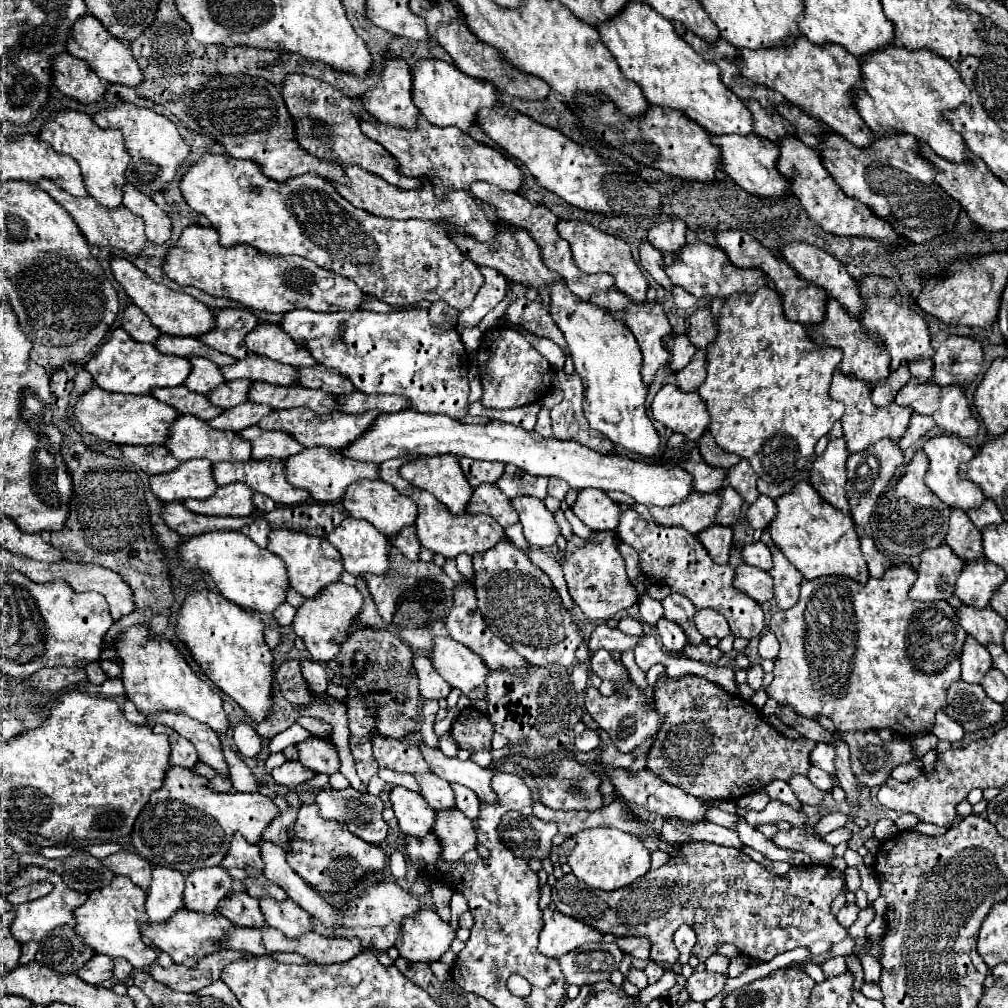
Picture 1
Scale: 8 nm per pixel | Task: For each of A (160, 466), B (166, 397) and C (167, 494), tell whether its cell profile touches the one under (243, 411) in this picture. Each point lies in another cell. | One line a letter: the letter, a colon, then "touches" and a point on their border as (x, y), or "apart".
A: apart
B: touches (217, 416)
C: apart

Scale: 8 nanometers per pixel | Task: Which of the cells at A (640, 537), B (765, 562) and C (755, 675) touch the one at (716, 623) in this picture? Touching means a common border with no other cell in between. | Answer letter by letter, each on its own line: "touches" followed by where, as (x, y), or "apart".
A: touches (719, 614)
B: apart
C: apart

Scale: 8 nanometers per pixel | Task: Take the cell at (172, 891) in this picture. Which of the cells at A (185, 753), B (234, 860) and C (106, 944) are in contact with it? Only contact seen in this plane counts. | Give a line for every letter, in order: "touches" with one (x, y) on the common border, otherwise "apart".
A: apart
B: apart
C: touches (145, 907)

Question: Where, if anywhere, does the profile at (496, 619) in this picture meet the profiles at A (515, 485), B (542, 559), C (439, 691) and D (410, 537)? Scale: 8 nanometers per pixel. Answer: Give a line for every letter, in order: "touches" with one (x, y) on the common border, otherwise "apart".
A: apart
B: touches (549, 580)
C: apart
D: apart

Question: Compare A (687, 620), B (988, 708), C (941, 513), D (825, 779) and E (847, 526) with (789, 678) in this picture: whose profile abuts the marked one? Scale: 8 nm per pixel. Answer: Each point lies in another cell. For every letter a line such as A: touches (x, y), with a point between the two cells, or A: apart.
A: apart
B: touches (947, 693)
C: touches (900, 564)
D: apart
E: touches (840, 577)

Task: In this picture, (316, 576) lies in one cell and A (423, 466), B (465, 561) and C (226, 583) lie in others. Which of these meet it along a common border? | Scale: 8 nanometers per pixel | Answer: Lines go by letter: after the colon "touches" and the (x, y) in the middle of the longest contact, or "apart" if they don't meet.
A: apart
B: apart
C: touches (283, 562)

